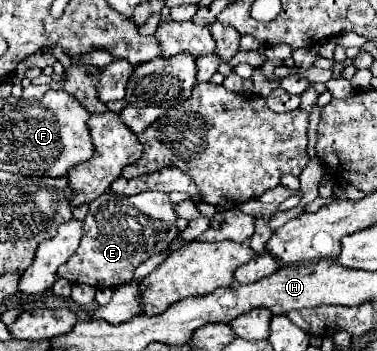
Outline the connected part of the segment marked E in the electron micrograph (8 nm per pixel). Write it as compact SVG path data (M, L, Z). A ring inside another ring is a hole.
M105 192L89 204L85 216L85 234L77 252L59 268L59 278L71 284L89 284L93 288L111 288L127 284L133 270L143 264L153 252L163 252L177 234L177 214L167 194L145 192L125 198L121 194ZM97 216L97 220L95 220ZM153 248L153 250L151 250Z

